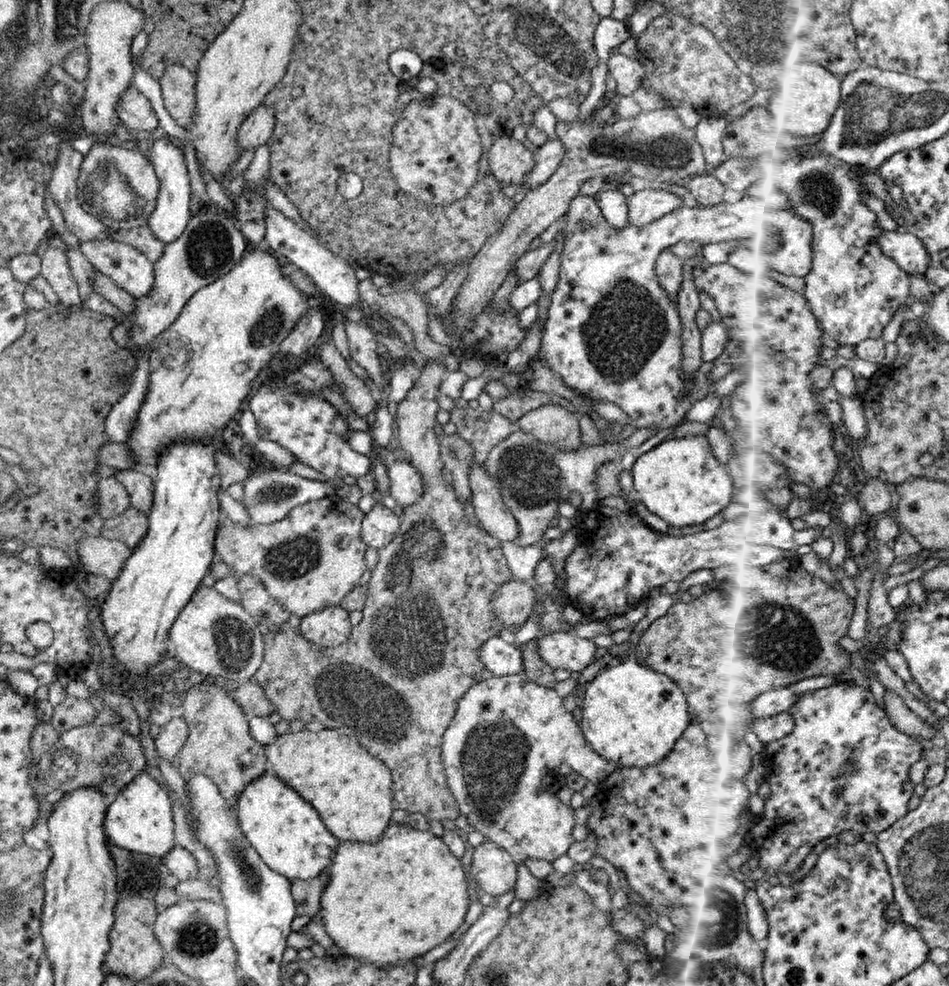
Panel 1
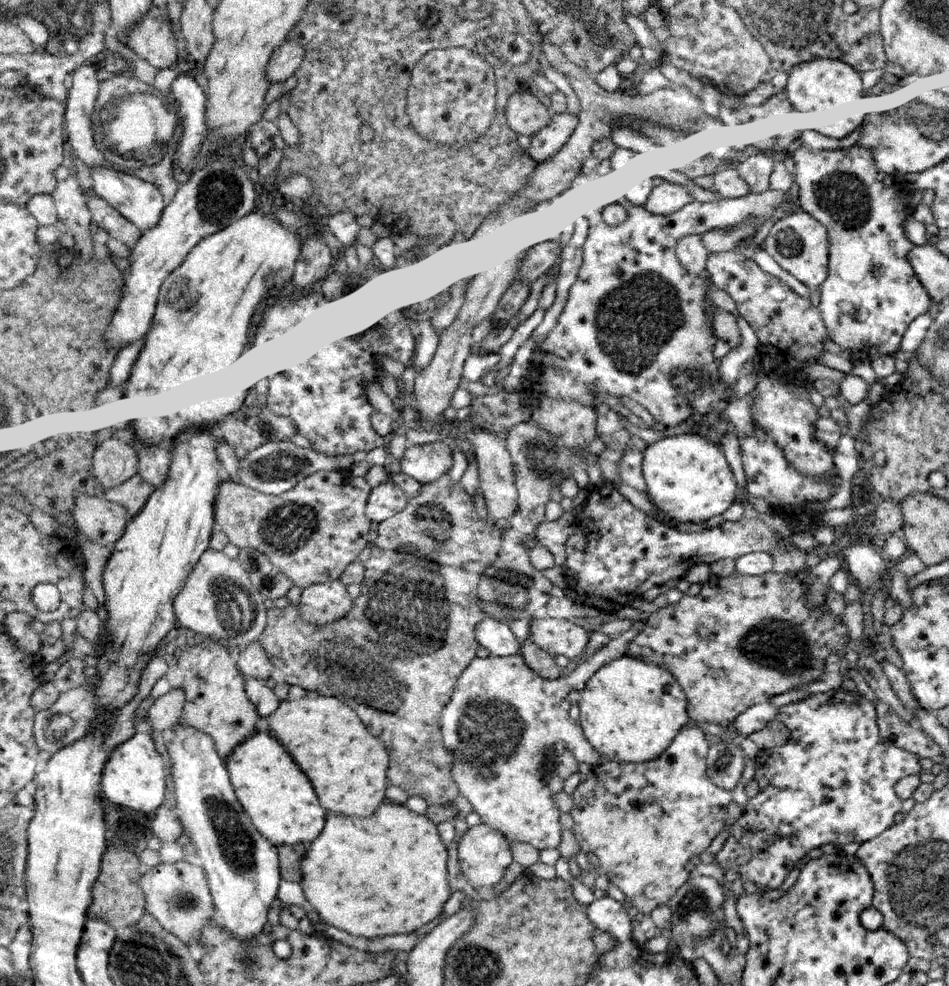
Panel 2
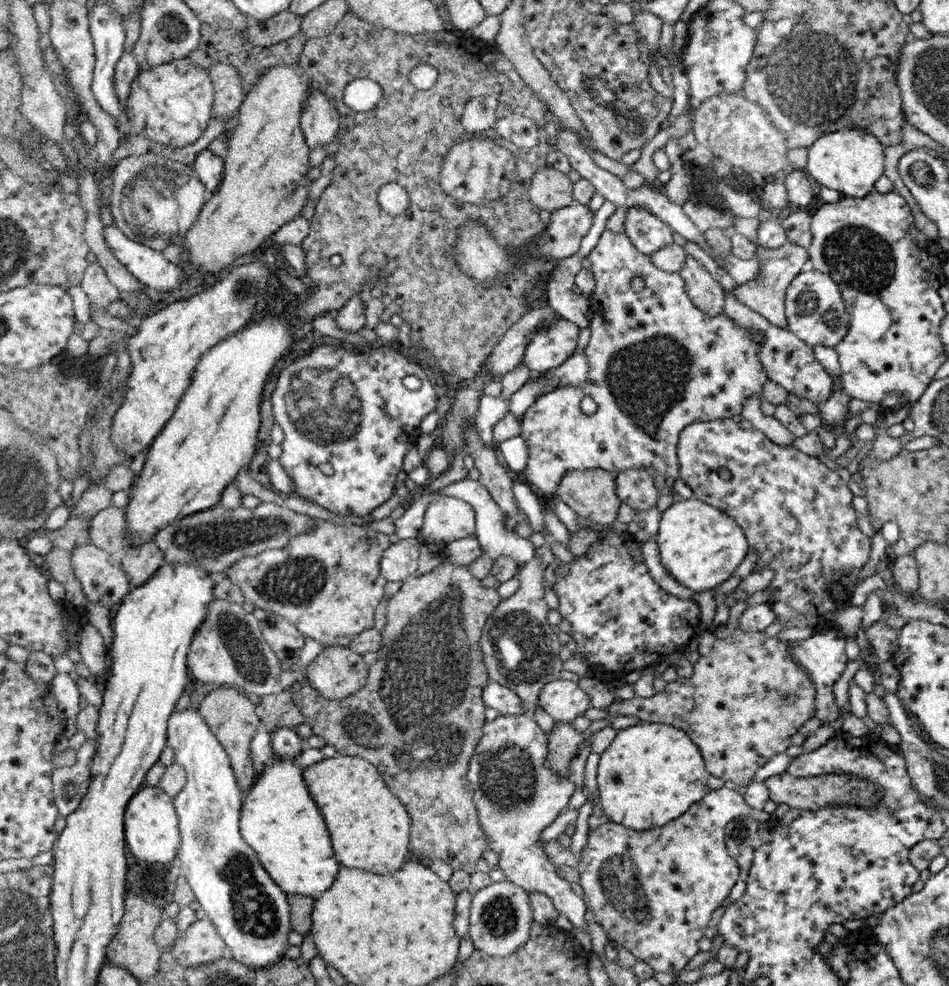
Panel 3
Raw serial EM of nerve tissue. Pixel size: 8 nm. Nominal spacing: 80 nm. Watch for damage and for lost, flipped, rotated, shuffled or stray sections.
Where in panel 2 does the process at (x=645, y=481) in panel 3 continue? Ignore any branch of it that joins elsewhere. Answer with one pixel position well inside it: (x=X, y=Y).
(x=612, y=431)

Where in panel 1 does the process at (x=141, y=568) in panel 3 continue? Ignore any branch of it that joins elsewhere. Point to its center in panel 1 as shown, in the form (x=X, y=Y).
(x=131, y=525)

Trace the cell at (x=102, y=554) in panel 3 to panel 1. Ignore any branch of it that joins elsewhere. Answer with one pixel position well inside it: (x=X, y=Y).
(x=107, y=557)

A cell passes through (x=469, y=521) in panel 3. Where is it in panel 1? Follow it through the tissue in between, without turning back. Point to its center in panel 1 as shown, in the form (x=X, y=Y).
(x=407, y=485)

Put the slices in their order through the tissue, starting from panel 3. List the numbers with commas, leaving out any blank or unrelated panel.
3, 2, 1

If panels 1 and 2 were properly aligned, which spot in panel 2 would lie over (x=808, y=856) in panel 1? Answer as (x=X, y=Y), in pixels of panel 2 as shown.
(x=792, y=860)

